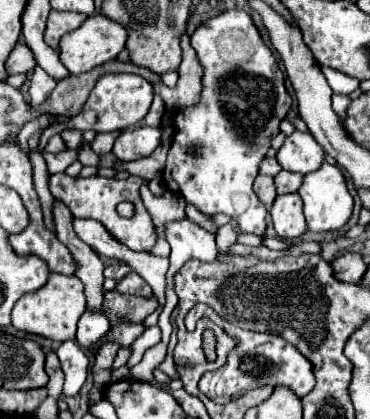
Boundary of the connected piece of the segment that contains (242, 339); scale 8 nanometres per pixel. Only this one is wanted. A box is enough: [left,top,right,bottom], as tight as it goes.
[185,304,316,402]

